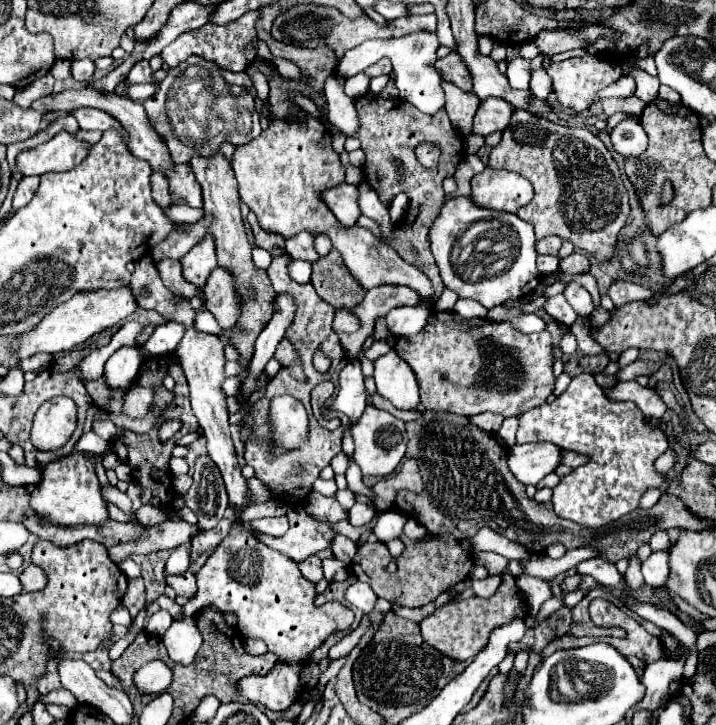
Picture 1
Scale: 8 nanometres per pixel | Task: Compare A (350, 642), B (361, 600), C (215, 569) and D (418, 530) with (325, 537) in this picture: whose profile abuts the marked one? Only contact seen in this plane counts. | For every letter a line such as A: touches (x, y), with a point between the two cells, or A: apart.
A: apart
B: apart
C: touches (272, 548)
D: apart

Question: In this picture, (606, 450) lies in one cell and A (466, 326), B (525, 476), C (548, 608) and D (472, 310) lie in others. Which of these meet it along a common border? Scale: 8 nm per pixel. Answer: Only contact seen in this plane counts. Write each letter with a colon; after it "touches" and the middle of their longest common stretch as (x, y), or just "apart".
A: touches (532, 407)
B: touches (540, 441)
C: apart
D: apart

